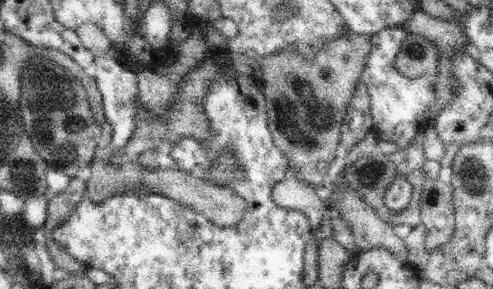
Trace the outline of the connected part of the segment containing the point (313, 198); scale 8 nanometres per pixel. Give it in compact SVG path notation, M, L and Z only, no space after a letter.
M289 168L285 179L273 187L273 201L277 206L305 213L309 217L313 236L321 240L331 237L332 209L319 199L314 186L302 181L295 174L296 171Z

